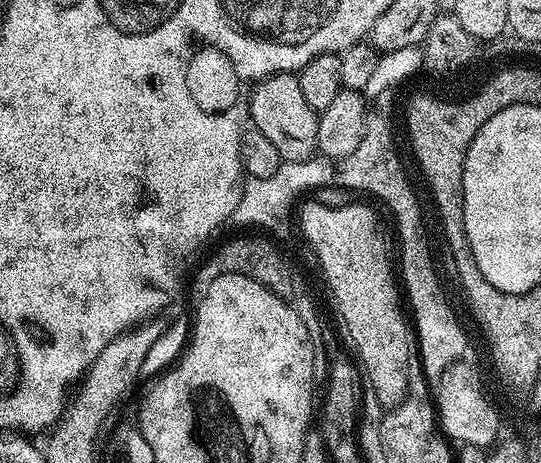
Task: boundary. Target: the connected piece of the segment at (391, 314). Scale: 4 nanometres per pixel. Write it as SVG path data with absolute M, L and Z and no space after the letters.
M309 198L300 208L299 230L308 232L309 239L317 244L317 251L321 253L333 291L353 330L351 344L357 347L356 359L363 369L363 376L372 378L373 388L377 388L377 396L381 396L385 404L397 404L401 392L405 392L405 332L411 324L403 307L394 261L393 264L389 261L389 248L385 245L381 224L376 214L361 202L325 206Z

